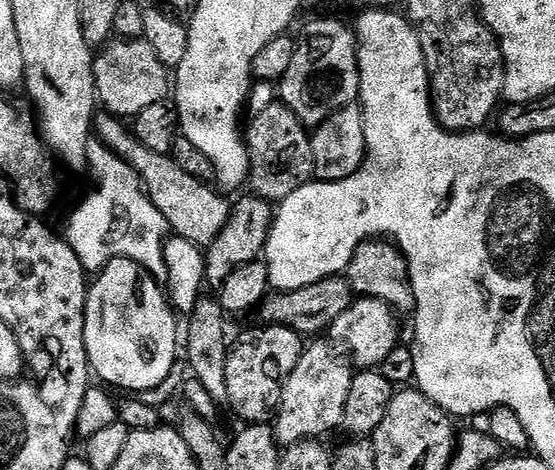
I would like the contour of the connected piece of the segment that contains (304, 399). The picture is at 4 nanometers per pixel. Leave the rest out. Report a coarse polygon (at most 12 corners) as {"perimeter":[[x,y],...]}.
{"perimeter":[[308,346],[283,387],[278,446],[340,426],[355,369]]}

